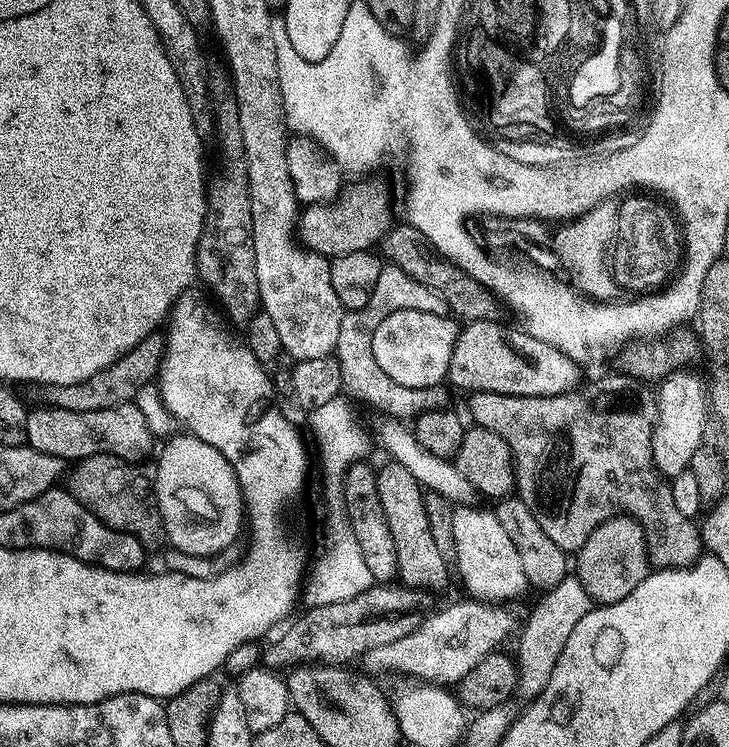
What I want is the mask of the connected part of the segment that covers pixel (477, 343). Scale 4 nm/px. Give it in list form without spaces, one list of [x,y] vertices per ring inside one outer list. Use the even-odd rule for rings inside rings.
[[[496,318],[469,320],[457,331],[447,379],[453,389],[465,388],[468,394],[553,396],[577,387],[581,369],[565,352],[534,338],[531,332],[519,327],[507,328],[498,321]]]

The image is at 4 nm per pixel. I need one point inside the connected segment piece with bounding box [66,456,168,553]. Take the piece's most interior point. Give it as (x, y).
(118, 492)

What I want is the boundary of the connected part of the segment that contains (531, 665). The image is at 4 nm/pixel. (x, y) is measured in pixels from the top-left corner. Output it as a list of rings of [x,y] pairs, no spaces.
[[[572,574],[551,587],[544,596],[544,600],[529,616],[524,629],[523,626],[519,629],[520,641],[516,644],[516,652],[514,651],[522,669],[518,696],[524,702],[531,702],[538,694],[542,694],[542,690],[546,690],[546,682],[550,682],[550,674],[558,663],[558,654],[562,654],[562,646],[566,646],[574,626],[578,626],[578,621],[586,618],[594,606],[590,594],[586,594],[586,586],[582,586],[582,582]]]

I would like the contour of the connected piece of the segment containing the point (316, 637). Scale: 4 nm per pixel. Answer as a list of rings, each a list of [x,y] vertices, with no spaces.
[[[376,582],[372,588],[362,591],[356,598],[333,605],[309,607],[304,613],[262,652],[262,660],[267,667],[280,670],[283,664],[295,666],[303,662],[323,662],[325,664],[351,665],[351,660],[364,656],[367,652],[389,648],[398,638],[406,638],[437,607],[431,591],[423,588],[407,588],[399,582]]]

